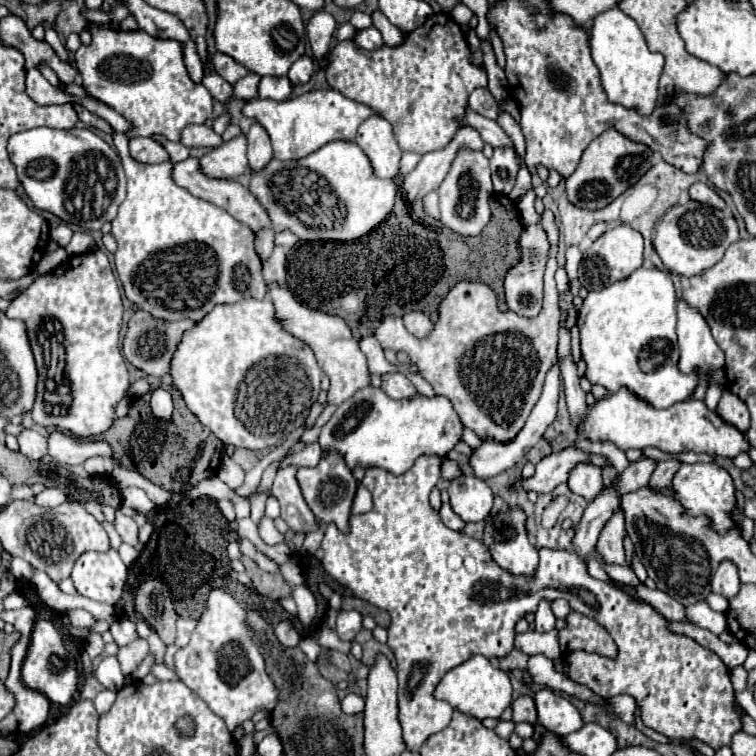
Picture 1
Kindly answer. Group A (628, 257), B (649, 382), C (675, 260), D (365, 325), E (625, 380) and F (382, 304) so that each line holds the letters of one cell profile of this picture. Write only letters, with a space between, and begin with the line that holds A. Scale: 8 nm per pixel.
A
B E
C
D F

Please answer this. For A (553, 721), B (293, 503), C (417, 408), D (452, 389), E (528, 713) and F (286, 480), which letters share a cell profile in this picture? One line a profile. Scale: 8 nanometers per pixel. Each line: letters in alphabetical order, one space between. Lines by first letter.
A
B F
C
D
E

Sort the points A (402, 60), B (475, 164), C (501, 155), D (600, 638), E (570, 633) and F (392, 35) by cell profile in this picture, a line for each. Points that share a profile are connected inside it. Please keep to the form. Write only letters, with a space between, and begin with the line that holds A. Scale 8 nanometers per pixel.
A
B
C
D E
F

